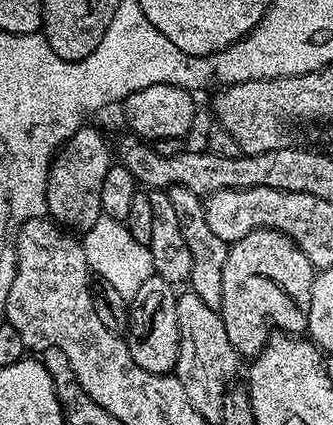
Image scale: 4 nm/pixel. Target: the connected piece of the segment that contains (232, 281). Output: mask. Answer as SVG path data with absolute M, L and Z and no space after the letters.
M274 228L254 229L230 244L228 262L224 262L224 294L220 311L228 342L232 342L241 357L257 356L275 330L282 334L302 334L307 331L315 275L316 267L305 256L304 250Z

